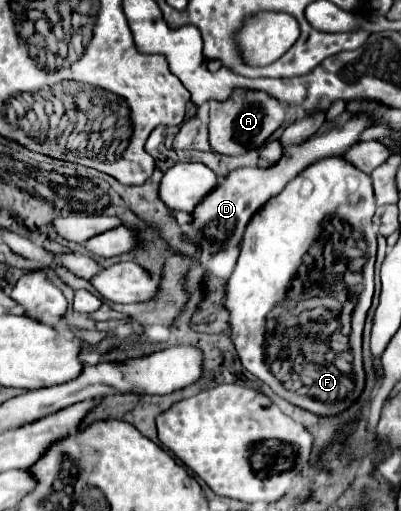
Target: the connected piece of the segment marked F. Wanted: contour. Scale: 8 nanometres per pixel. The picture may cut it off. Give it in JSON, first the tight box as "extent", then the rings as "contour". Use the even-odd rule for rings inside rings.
{"extent":[225,157,377,417],"contour":[[[345,157],[319,159],[311,163],[311,167],[303,169],[295,179],[291,179],[285,189],[275,195],[275,199],[269,199],[263,209],[257,211],[255,219],[245,229],[241,255],[233,275],[229,277],[225,307],[231,311],[231,339],[241,363],[247,371],[267,383],[275,393],[279,393],[277,385],[283,383],[283,387],[287,387],[287,391],[291,391],[291,395],[299,399],[295,406],[320,417],[334,416],[348,409],[357,401],[365,387],[365,371],[361,361],[363,327],[375,293],[377,251],[377,235],[371,227],[373,213],[375,195],[371,187],[371,177],[351,165]],[[313,315],[321,315],[325,319],[325,325],[315,325]],[[331,315],[335,315],[335,323],[331,321]]]}

